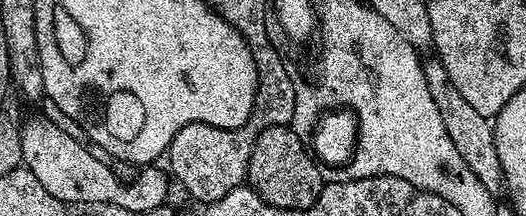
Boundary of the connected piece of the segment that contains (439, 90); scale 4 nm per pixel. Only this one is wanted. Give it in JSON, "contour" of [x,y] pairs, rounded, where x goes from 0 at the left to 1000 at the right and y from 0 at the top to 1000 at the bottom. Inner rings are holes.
{"contour":[[[827,264],[808,269],[804,278],[806,333],[810,338],[810,394],[817,412],[817,449],[825,449],[825,486],[833,486],[833,523],[840,537],[840,579],[848,579],[848,616],[856,616],[856,653],[863,653],[863,690],[871,690],[871,713],[878,722],[878,745],[894,764],[894,801],[924,856],[939,894],[952,880],[958,806],[954,801],[954,745],[947,745],[947,690],[943,685],[943,611],[935,551],[916,542],[871,431],[871,407],[863,375],[856,375],[856,338],[837,296],[835,273]]]}

